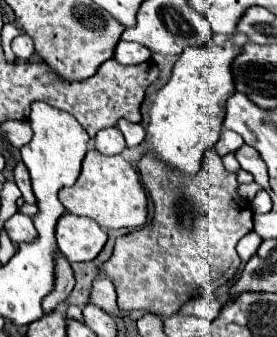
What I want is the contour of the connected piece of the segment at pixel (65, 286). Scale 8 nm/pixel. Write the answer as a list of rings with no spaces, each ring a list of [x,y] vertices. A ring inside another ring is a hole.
[[[57,252],[55,260],[57,260],[57,280],[55,280],[53,292],[49,292],[49,296],[43,300],[43,310],[45,312],[51,312],[59,302],[63,302],[75,286],[73,270],[71,270],[69,262],[61,256],[61,252]]]

